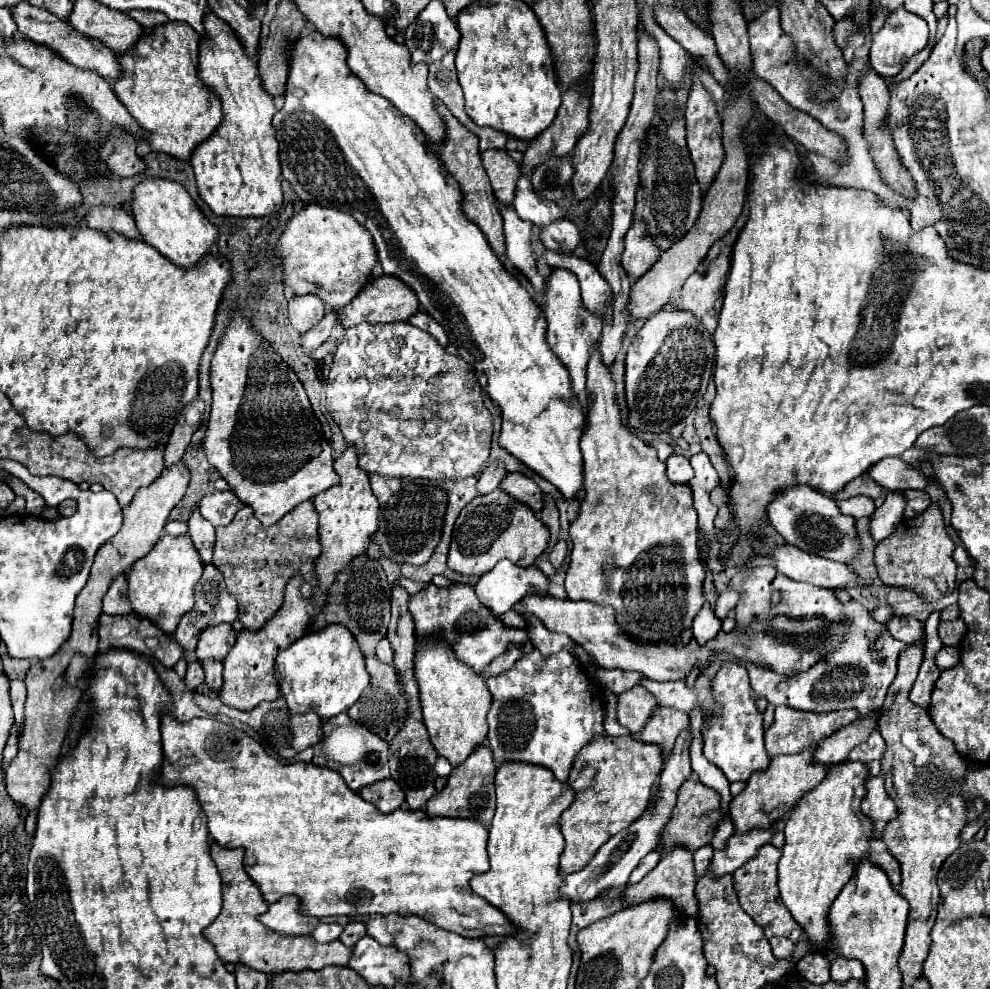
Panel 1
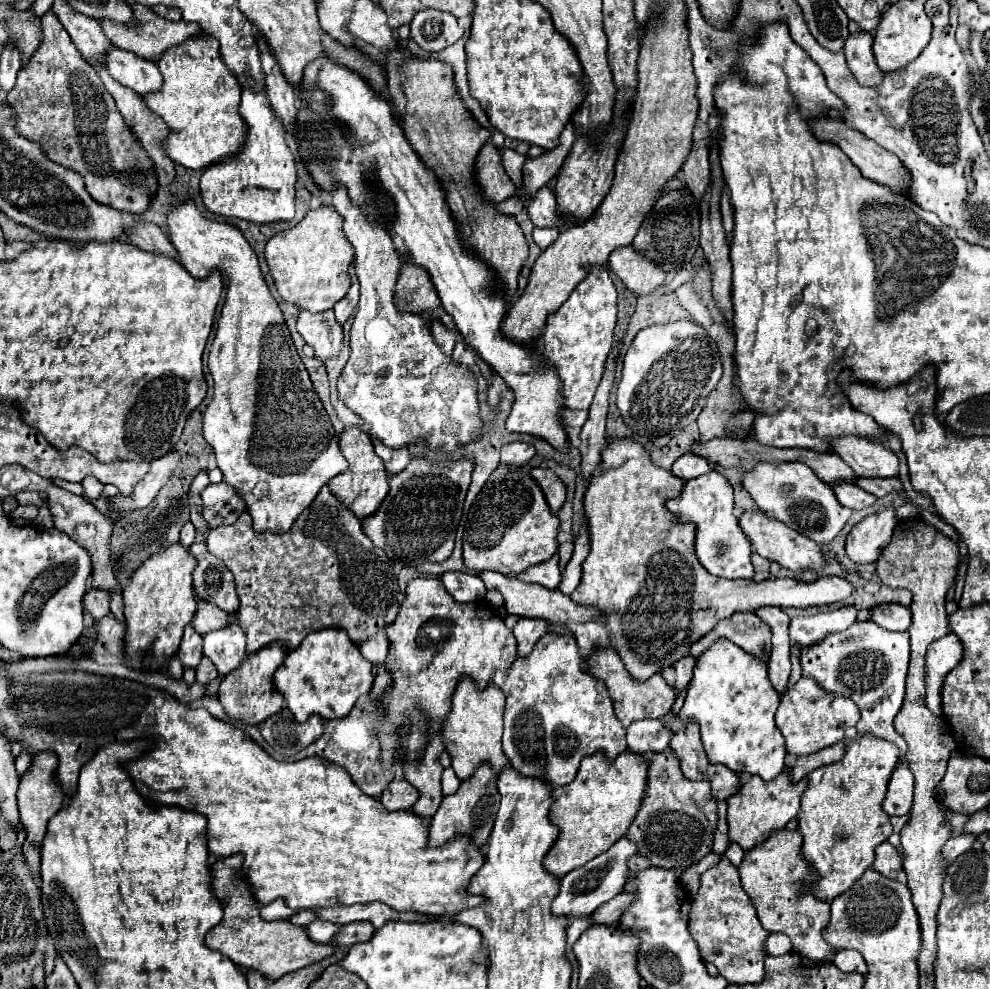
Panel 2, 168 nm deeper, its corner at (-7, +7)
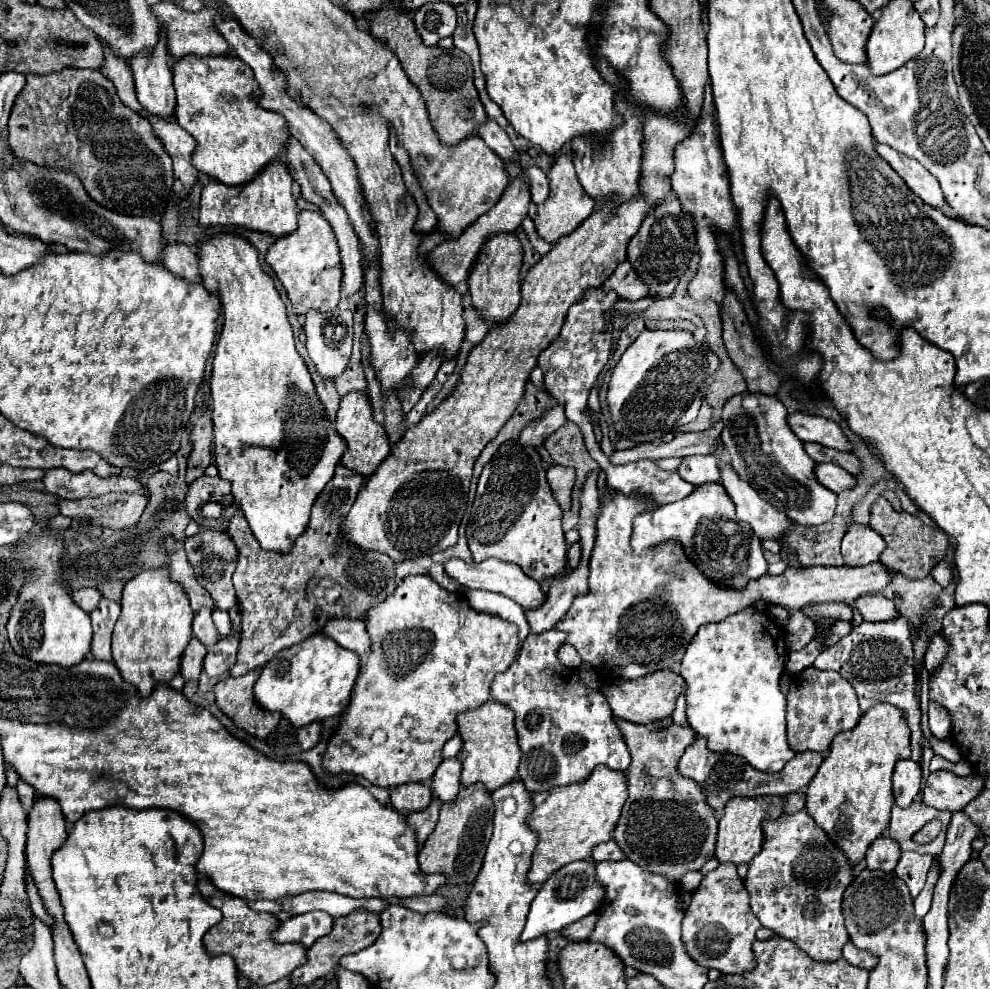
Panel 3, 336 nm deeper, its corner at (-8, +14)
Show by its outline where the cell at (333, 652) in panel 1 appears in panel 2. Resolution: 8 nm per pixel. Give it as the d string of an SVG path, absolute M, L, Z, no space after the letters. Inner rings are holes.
M326 628L310 632L302 644L288 652L284 662L274 672L274 686L284 694L286 706L292 710L298 722L304 722L310 714L318 714L324 720L346 716L354 702L368 694L374 682L372 662L368 662L360 648L348 638L342 628Z

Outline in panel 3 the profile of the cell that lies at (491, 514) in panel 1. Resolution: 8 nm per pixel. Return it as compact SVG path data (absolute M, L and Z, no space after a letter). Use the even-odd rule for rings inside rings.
M517 439L503 443L503 447L497 449L495 457L483 467L479 477L477 495L471 509L471 519L467 523L467 541L473 555L473 561L485 561L489 557L515 563L527 573L531 579L541 583L543 579L555 579L563 577L567 573L567 543L561 529L561 517L563 511L559 503L553 497L553 491L549 489L543 459L537 453L535 447L521 445Z

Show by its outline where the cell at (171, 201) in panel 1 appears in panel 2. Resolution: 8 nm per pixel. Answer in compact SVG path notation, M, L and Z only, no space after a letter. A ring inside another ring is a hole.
M186 200L182 204L172 204L172 210L168 212L168 238L178 252L180 264L194 278L206 278L214 268L228 274L226 302L208 358L208 368L214 378L214 398L204 412L204 440L214 448L218 468L226 474L224 482L234 486L246 500L246 508L254 520L254 530L288 532L292 522L310 506L320 488L348 468L348 462L338 448L336 432L292 344L282 312L268 292L258 268L258 258L242 232L226 222L204 218L198 212L196 202Z

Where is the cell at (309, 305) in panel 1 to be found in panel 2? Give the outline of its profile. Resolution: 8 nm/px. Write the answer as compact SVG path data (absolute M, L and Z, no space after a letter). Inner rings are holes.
M302 310L298 316L298 332L306 344L316 350L316 358L322 362L336 356L342 348L342 326L336 324L332 310L320 314Z

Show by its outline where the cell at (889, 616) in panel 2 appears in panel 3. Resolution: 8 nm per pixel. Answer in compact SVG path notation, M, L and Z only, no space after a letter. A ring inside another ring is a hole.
M865 595L857 597L853 603L853 609L865 619L865 621L887 621L891 617L897 617L897 609L893 601L889 601L883 595Z

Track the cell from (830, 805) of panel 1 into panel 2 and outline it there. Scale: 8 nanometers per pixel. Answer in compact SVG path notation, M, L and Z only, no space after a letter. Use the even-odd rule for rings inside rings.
M858 736L848 742L844 758L840 762L816 768L808 776L808 786L802 794L800 812L798 812L798 830L802 832L802 856L808 862L808 866L818 874L818 880L812 882L812 894L818 900L832 902L836 896L840 896L844 890L848 890L866 868L874 862L874 850L878 844L886 842L892 834L892 824L886 812L882 812L882 800L886 796L886 786L890 780L890 774L894 770L894 764L898 760L898 748L894 744L888 744L886 740L880 740L876 736Z

